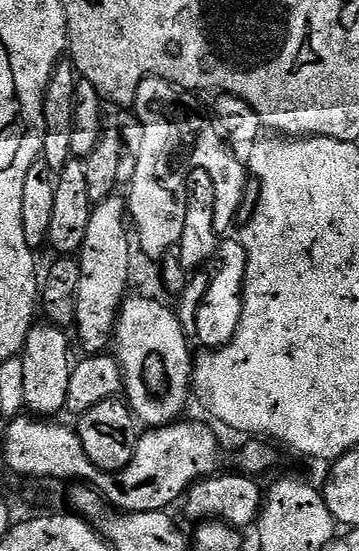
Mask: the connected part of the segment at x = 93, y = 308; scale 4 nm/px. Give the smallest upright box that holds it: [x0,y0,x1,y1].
[74,194,133,354]

